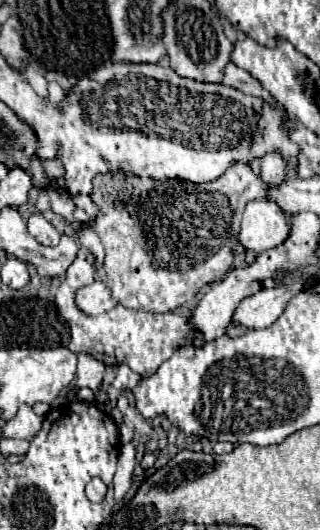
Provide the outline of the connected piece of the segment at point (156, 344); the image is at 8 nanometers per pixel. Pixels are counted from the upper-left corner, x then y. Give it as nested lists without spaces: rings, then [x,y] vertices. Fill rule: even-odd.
[[[76,258],[70,264],[70,268],[66,270],[66,276],[55,296],[58,312],[64,316],[64,320],[70,324],[70,330],[72,330],[72,340],[68,344],[68,348],[72,352],[76,352],[76,354],[86,352],[108,366],[128,364],[136,374],[148,376],[148,374],[154,374],[154,370],[158,370],[158,366],[164,360],[168,360],[176,348],[180,348],[180,346],[196,346],[198,348],[204,344],[204,336],[198,330],[194,330],[192,318],[176,314],[176,312],[152,314],[152,312],[130,310],[130,308],[122,306],[122,312],[110,310],[100,316],[84,314],[76,306],[74,296],[80,286],[86,286],[92,280],[94,280],[94,266],[88,264],[86,258]]]

